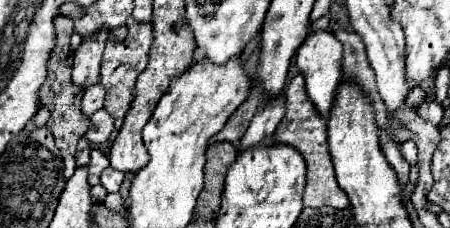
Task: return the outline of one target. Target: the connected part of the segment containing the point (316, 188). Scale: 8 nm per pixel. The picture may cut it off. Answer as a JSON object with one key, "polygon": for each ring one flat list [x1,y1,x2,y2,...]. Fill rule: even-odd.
{"polygon":[[297,74,287,84,285,100,287,100,287,112,285,112,283,120,281,120,281,124,277,126,275,142,289,144,289,146,297,148,303,154,305,162,307,162,307,188,303,192,303,204,313,206,313,208,319,208,319,206,347,208,349,198,339,188,339,184,335,180,335,172,333,172,333,164,331,164,331,156,329,156,329,148,327,148,327,122,323,120,321,114,317,114,315,104,309,100,301,74]]}

